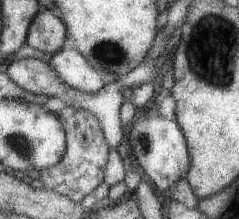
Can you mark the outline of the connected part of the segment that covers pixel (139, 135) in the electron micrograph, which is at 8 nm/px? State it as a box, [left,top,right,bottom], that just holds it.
[125,112,190,191]

